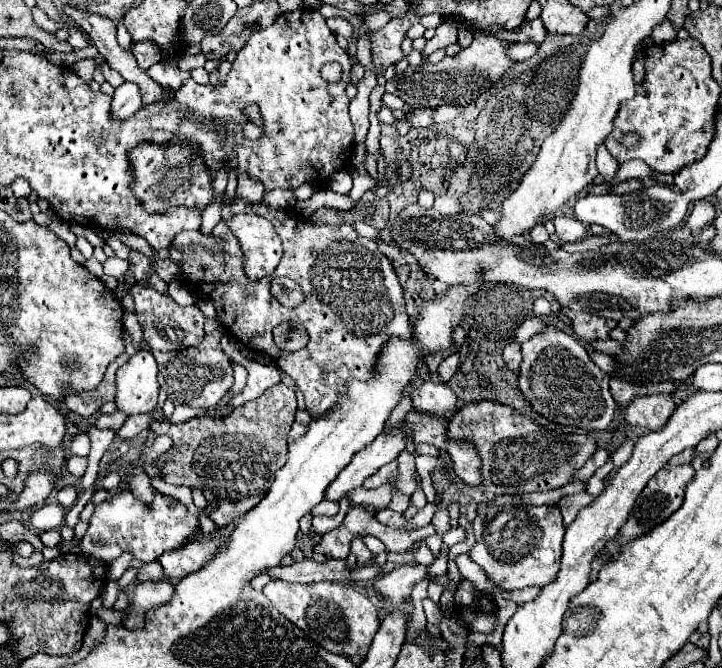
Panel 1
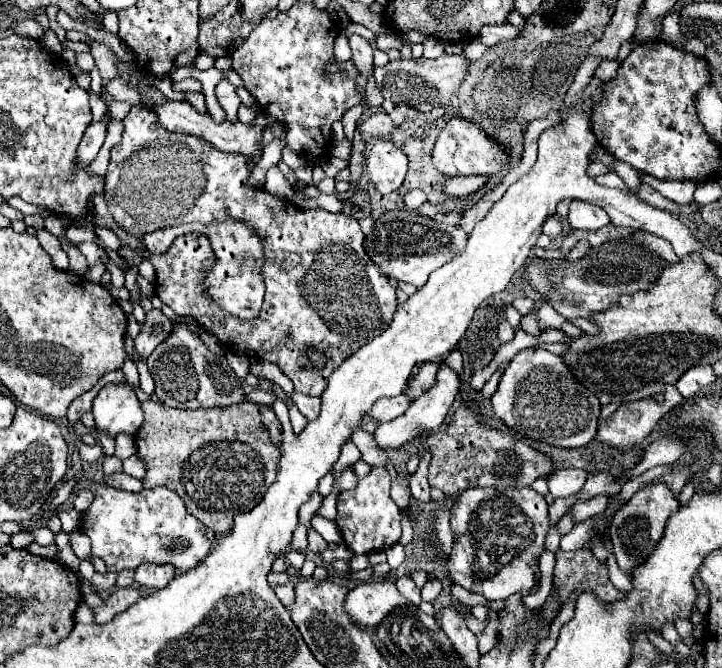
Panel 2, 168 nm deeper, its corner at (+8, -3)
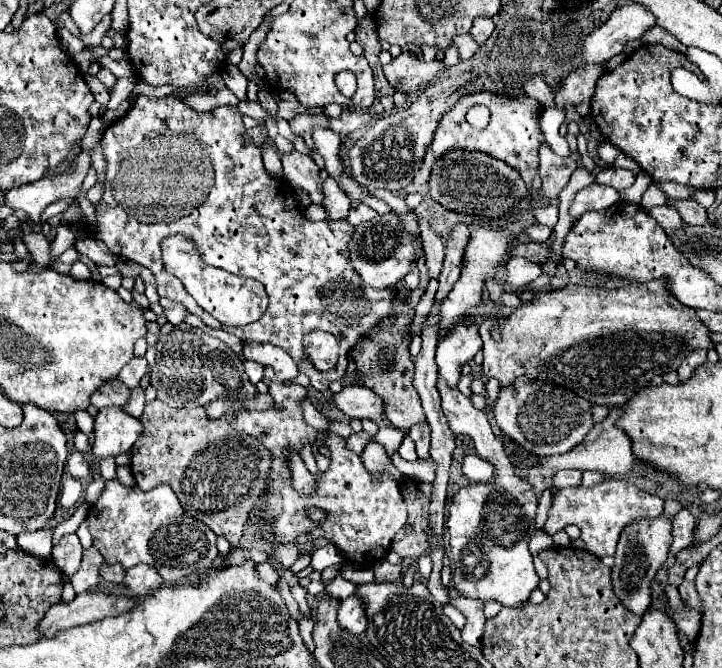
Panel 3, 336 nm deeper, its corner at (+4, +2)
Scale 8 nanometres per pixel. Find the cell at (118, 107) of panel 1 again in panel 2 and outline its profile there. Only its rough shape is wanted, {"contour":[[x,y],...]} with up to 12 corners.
{"contour":[[91,123],[77,147],[75,165],[97,157],[107,125]]}

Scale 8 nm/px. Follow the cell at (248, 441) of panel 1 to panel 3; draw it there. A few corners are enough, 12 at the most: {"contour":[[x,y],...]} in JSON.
{"contour":[[147,402],[141,490],[169,484],[231,546],[265,502],[273,456],[237,412]]}

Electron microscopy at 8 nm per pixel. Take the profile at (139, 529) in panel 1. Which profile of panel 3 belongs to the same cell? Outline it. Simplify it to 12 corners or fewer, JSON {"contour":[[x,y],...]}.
{"contour":[[105,482],[87,520],[105,562],[165,584],[213,566],[217,536],[169,486]]}

